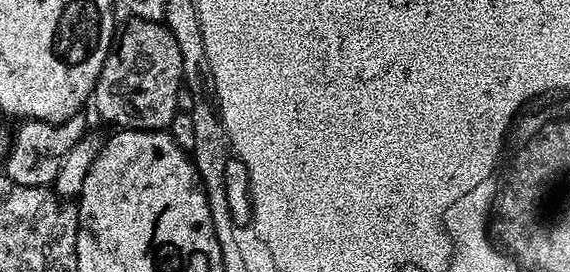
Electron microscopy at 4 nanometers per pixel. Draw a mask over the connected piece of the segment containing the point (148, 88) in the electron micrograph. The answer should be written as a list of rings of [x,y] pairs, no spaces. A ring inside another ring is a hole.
[[[131,18],[130,24],[126,28],[117,32],[116,38],[111,46],[108,57],[104,61],[104,65],[100,69],[100,73],[96,77],[96,85],[94,86],[94,94],[92,96],[92,107],[98,110],[98,115],[106,123],[111,123],[111,128],[125,129],[128,131],[162,131],[169,128],[172,117],[179,110],[178,104],[178,90],[183,90],[184,76],[182,73],[182,58],[180,57],[180,45],[176,45],[176,37],[172,37],[170,28],[166,26],[165,22],[153,23],[147,19]]]

